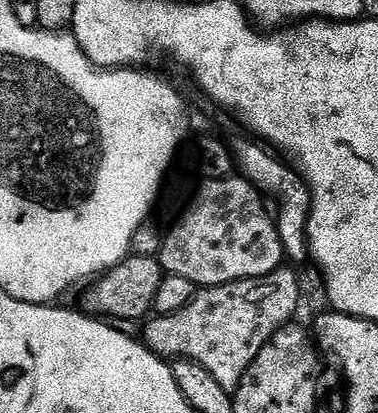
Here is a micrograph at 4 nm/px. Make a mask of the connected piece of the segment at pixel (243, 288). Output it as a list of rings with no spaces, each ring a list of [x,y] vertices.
[[[281,267],[270,275],[201,288],[182,311],[153,316],[143,326],[142,341],[161,359],[202,363],[228,393],[235,394],[262,347],[295,318],[299,305],[300,281],[288,267]]]

